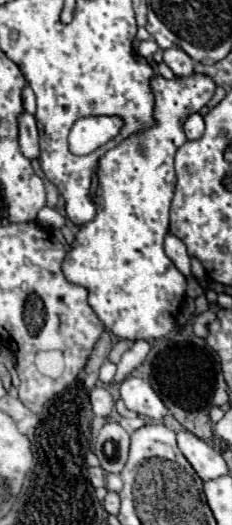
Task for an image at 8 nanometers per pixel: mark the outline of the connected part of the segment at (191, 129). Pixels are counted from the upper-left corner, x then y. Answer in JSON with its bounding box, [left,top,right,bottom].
[185,113,203,139]

